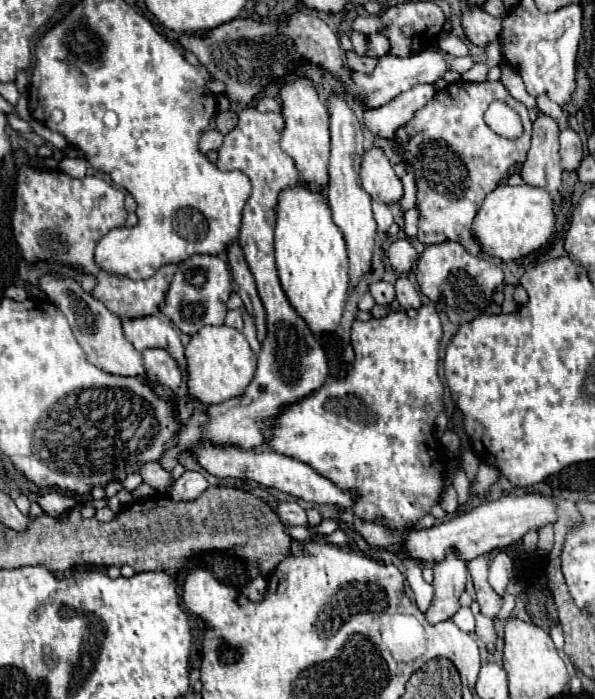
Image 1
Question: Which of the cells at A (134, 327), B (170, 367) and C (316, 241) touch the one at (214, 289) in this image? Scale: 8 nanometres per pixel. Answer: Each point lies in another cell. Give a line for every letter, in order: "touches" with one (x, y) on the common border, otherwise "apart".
A: touches (171, 322)
B: apart
C: apart

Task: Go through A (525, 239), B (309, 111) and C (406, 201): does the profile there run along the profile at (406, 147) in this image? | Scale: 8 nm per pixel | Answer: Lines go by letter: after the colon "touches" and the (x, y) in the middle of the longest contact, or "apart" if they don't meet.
A: touches (475, 216)
B: apart
C: touches (414, 182)

